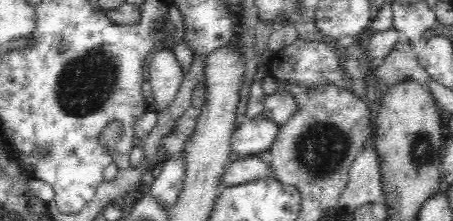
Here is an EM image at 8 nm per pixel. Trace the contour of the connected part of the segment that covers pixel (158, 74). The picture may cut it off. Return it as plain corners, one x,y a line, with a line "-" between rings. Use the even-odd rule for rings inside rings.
160,49
149,57
147,73
157,112
172,106
184,80
184,72
171,49

